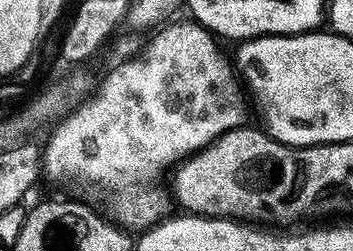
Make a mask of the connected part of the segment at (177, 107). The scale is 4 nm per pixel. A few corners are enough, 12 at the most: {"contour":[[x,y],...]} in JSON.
{"contour":[[158,27],[56,121],[45,176],[126,230],[165,171],[246,123],[218,37]]}

